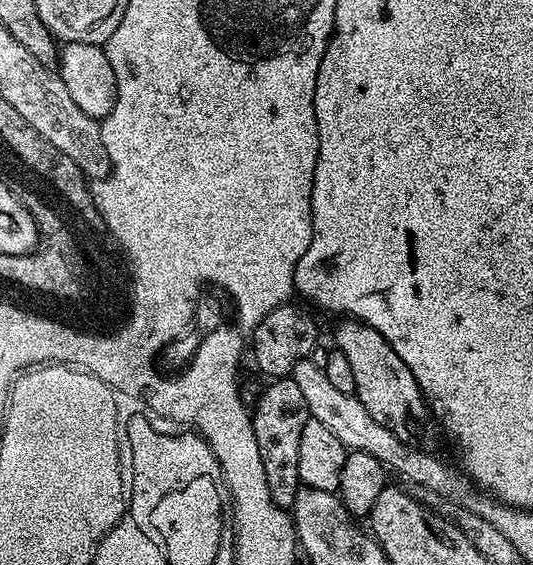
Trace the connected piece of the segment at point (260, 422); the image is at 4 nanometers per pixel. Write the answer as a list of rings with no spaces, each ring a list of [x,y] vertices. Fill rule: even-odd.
[[[277,378],[262,390],[257,409],[254,407],[251,415],[271,498],[277,506],[292,509],[297,492],[303,486],[299,478],[299,438],[303,435],[303,426],[311,419],[307,402],[303,402],[303,393],[291,378]]]

